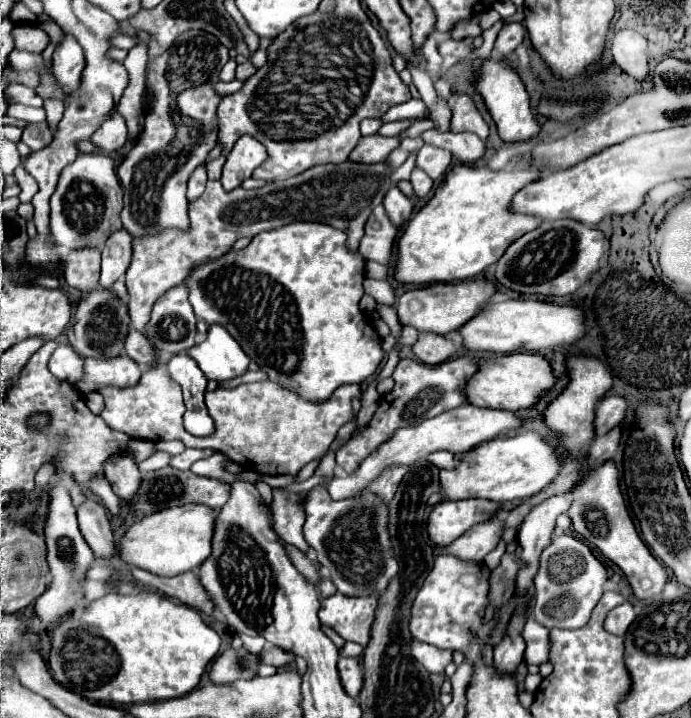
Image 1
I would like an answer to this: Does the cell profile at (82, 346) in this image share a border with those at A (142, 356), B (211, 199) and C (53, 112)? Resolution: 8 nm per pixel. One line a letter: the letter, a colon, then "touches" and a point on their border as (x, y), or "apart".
A: touches (124, 338)
B: touches (128, 312)
C: apart

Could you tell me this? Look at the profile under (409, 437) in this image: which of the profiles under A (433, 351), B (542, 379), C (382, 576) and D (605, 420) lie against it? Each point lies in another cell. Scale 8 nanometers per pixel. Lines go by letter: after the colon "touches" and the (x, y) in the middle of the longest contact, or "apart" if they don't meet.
A: apart
B: touches (493, 408)
C: touches (342, 499)
D: apart

